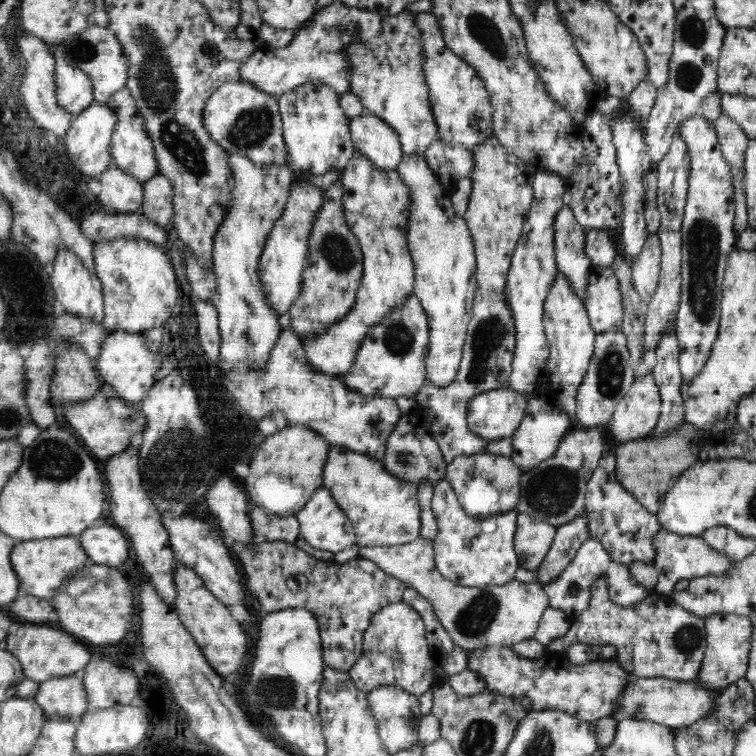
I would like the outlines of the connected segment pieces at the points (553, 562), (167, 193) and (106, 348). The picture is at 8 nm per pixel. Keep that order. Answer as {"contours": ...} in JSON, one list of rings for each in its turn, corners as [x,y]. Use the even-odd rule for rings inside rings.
{"contours":[[[[580,512],[574,520],[556,528],[553,543],[535,572],[537,581],[544,585],[556,580],[588,538],[588,517],[585,512]]],[[[159,172],[143,182],[144,198],[138,212],[158,226],[169,226],[174,216],[172,185]]],[[[124,330],[113,331],[102,341],[102,346],[94,359],[95,370],[100,379],[113,389],[114,395],[126,404],[138,405],[155,382],[164,354],[151,353],[146,347],[143,333]]]]}

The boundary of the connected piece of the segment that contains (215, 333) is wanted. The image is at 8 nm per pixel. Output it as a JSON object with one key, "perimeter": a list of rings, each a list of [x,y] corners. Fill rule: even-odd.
{"perimeter":[[[195,300],[193,305],[196,311],[197,335],[200,346],[208,360],[216,361],[219,358],[221,336],[215,304]]]}

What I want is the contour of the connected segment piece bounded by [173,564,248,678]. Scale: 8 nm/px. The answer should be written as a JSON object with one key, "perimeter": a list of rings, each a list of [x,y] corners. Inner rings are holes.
{"perimeter":[[[176,564],[173,570],[176,598],[173,608],[180,617],[185,629],[192,635],[208,664],[222,677],[233,674],[246,656],[246,633],[236,621],[226,605],[218,600],[207,588],[202,579],[190,568]]]}

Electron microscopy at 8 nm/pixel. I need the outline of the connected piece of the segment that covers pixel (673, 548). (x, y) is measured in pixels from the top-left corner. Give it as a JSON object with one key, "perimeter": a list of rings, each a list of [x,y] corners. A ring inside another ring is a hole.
{"perimeter":[[[658,531],[652,537],[652,546],[656,551],[653,565],[659,572],[659,577],[654,588],[660,594],[671,595],[674,586],[680,579],[687,581],[706,575],[723,575],[734,563],[727,556],[710,548],[700,536],[680,535],[667,531]]]}

